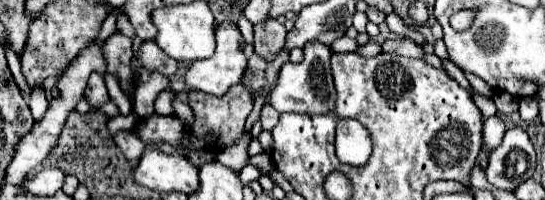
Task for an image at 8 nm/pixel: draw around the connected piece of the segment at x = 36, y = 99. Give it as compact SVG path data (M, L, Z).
M33 93L33 103L29 103L29 107L33 111L35 121L39 121L39 119L43 119L43 113L47 111L49 101L47 101L47 97L43 93Z

